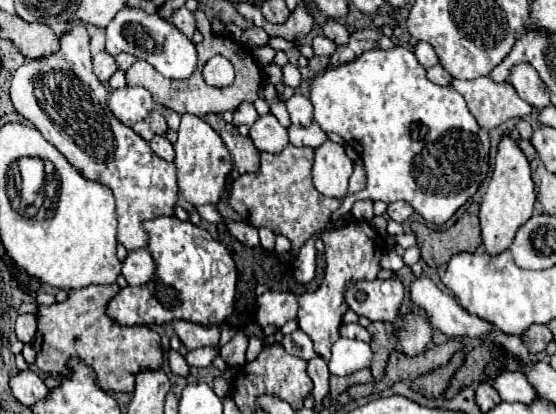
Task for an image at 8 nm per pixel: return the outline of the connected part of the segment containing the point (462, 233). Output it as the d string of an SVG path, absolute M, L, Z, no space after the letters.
M471 203L471 207L457 219L457 225L445 233L435 233L423 223L411 223L411 229L417 235L423 261L435 269L443 267L455 253L475 253L483 245L477 203Z

